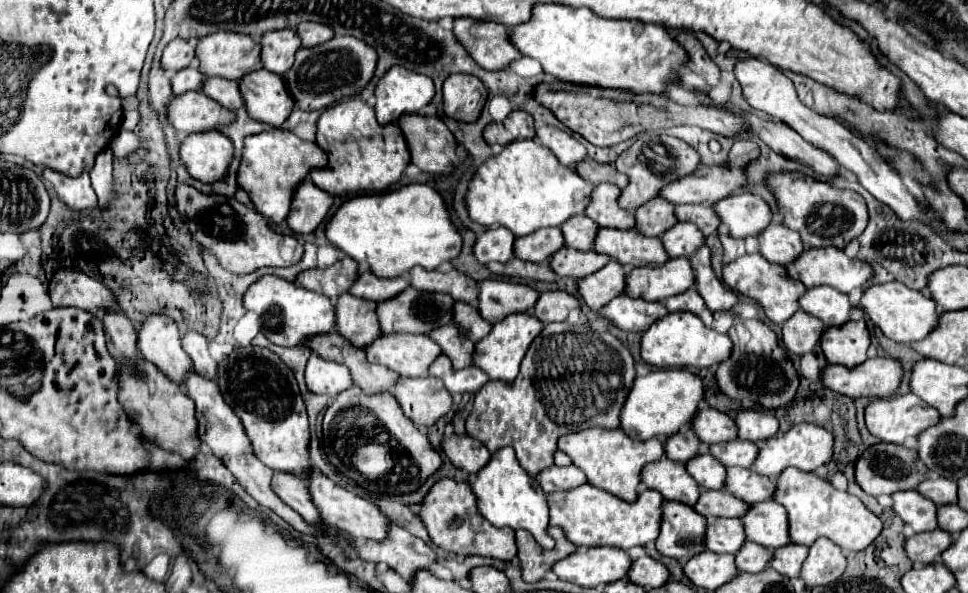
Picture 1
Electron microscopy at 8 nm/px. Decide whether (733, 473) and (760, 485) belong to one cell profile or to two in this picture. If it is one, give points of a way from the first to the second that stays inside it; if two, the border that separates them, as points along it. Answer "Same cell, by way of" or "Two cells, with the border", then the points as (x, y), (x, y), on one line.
Same cell, by way of (742, 489)

